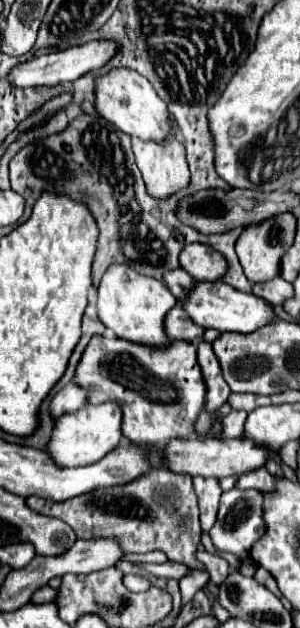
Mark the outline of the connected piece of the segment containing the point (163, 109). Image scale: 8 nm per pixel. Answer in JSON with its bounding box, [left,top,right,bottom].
[96,69,172,143]

